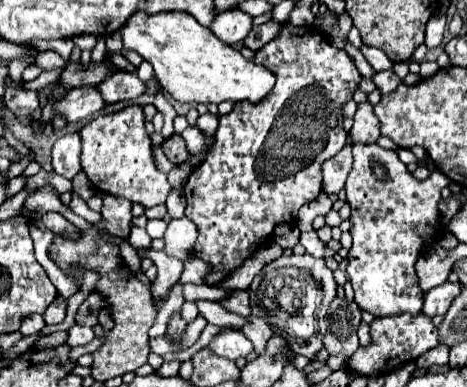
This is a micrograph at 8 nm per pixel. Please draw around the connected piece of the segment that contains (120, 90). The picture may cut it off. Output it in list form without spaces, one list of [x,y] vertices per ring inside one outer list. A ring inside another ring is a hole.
[[[118,69],[110,77],[106,77],[96,89],[106,103],[116,103],[126,99],[136,99],[140,93],[144,93],[144,87],[146,85],[138,79],[136,73],[126,73]]]

